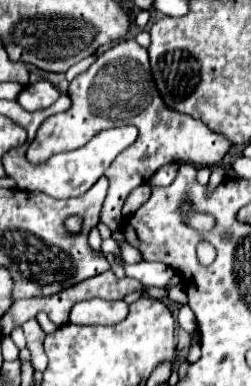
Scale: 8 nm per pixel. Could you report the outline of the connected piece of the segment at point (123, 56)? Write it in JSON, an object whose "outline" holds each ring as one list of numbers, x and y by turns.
{"outline":[[135,39,119,41,117,45,101,53,85,73,71,81,69,97,71,95,71,109,49,117,41,125,35,141,29,145,27,157,33,163,41,163,59,151,71,151,85,145,93,135,107,127,135,125,139,129,137,141,125,151,121,151,113,159,111,167,105,171,105,177,109,179,109,191,101,209,101,221,111,231,123,227,121,207,129,193,135,187,147,183,159,167,167,163,191,163,195,167,213,167,221,163,221,159,231,147,219,133,213,133,203,121,185,117,183,113,171,111,165,103,161,103,161,95,153,85,147,49,143,49]]}

